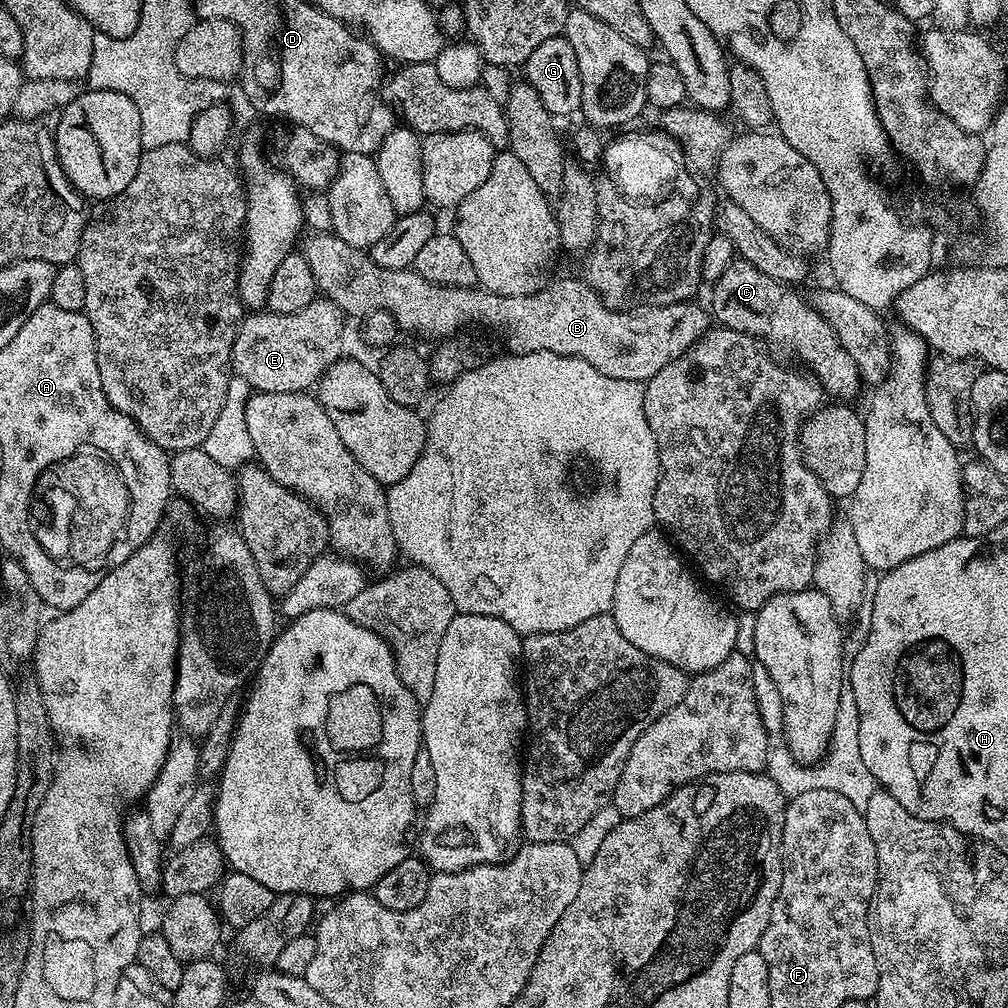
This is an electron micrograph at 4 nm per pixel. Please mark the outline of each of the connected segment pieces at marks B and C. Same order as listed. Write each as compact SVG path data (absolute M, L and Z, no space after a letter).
M314 232L305 235L302 240L302 255L310 264L314 273L317 289L327 299L333 300L341 312L349 317L363 318L369 312L386 310L394 314L397 329L417 332L420 336L436 336L443 338L463 333L467 324L476 328L489 328L504 339L509 353L521 356L531 352L553 352L559 356L573 356L579 360L590 362L598 374L606 374L606 378L647 382L662 370L662 366L670 366L680 356L687 356L693 347L704 338L710 328L710 316L696 305L696 302L642 308L639 310L621 310L606 304L583 278L576 280L553 279L547 286L536 293L522 297L504 297L490 293L484 288L447 288L423 280L411 267L402 269L384 269L376 265L369 253L362 248L355 248L332 232Z
M739 258L726 266L722 278L715 280L711 288L710 312L717 325L732 328L736 332L747 332L769 345L781 344L789 348L805 364L801 365L824 387L825 393L837 401L852 402L859 394L862 389L860 367L854 358L850 358L846 346L842 346L834 326L822 318L807 295L804 297L796 292L800 290L793 285L770 278L770 274Z

